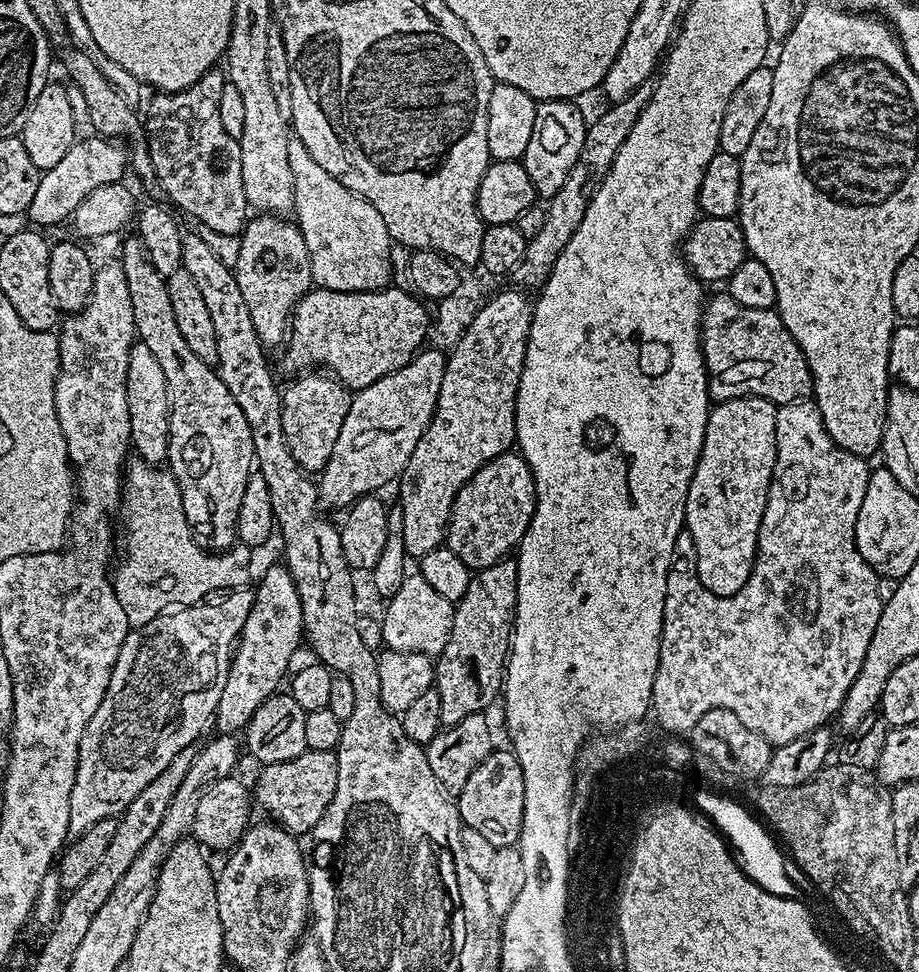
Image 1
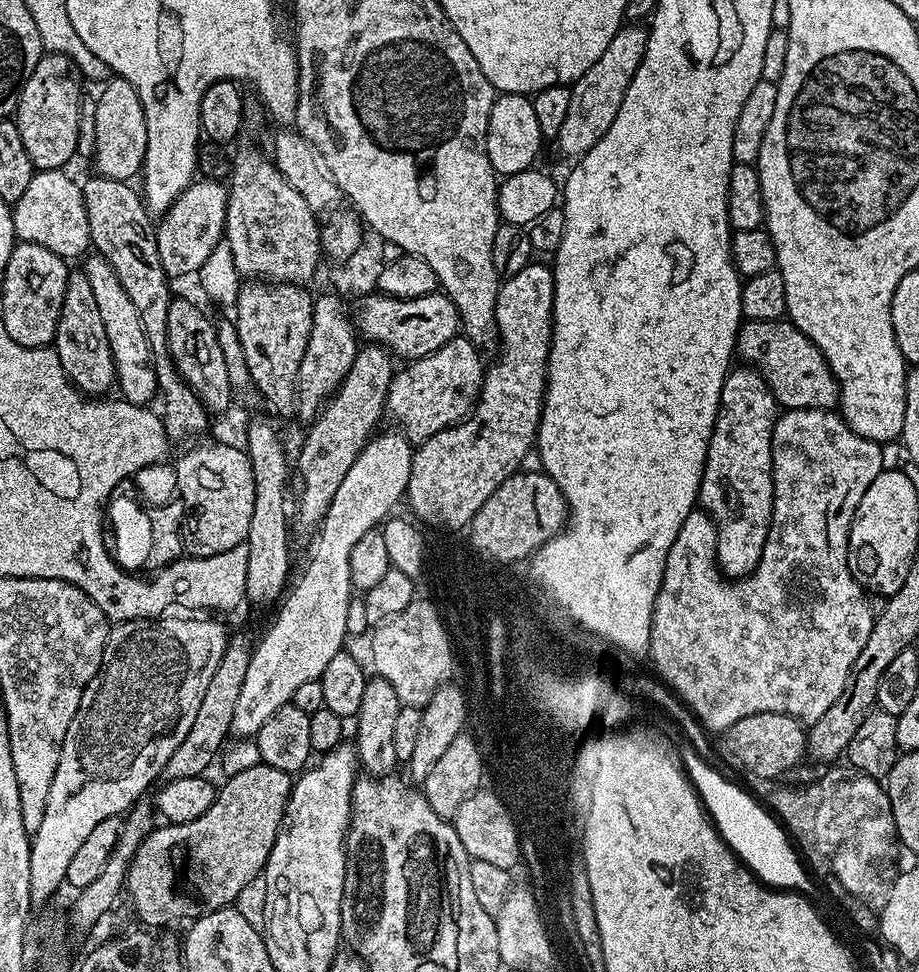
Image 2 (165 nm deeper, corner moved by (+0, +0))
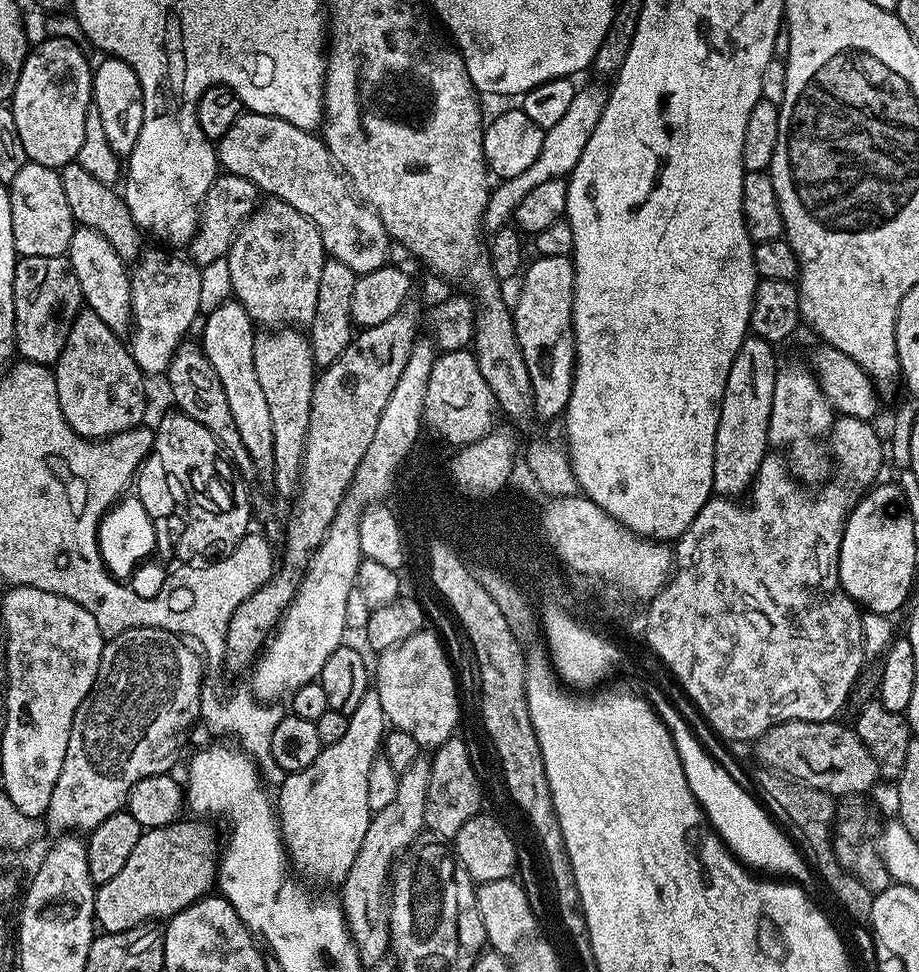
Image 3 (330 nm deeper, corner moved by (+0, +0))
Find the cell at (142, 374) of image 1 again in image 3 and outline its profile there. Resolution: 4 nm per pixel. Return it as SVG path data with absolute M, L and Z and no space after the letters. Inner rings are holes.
M83 226L73 231L66 255L80 283L83 303L96 312L98 318L106 322L106 326L119 329L120 323L129 319L131 307L128 286L130 272L126 267L126 260L115 252L114 246L102 233L97 232L95 228Z

